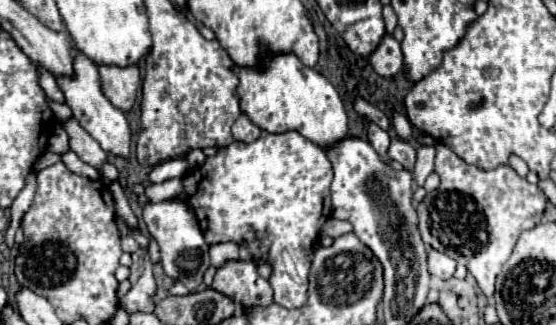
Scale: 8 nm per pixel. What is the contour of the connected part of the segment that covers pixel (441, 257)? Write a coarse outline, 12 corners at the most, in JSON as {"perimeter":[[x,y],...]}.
{"perimeter":[[428,250],[430,276],[452,278],[456,260]]}

